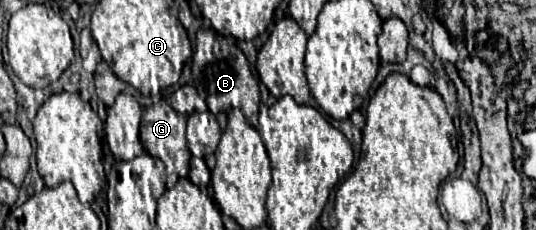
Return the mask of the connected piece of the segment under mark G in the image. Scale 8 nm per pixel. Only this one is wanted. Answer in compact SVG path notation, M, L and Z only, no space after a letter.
M159 102L153 104L149 108L145 108L143 118L141 118L141 144L145 148L147 154L159 158L165 168L167 168L167 188L173 188L175 182L183 176L183 168L189 168L185 162L189 162L191 152L187 148L187 140L185 140L185 116L177 114L167 102Z

